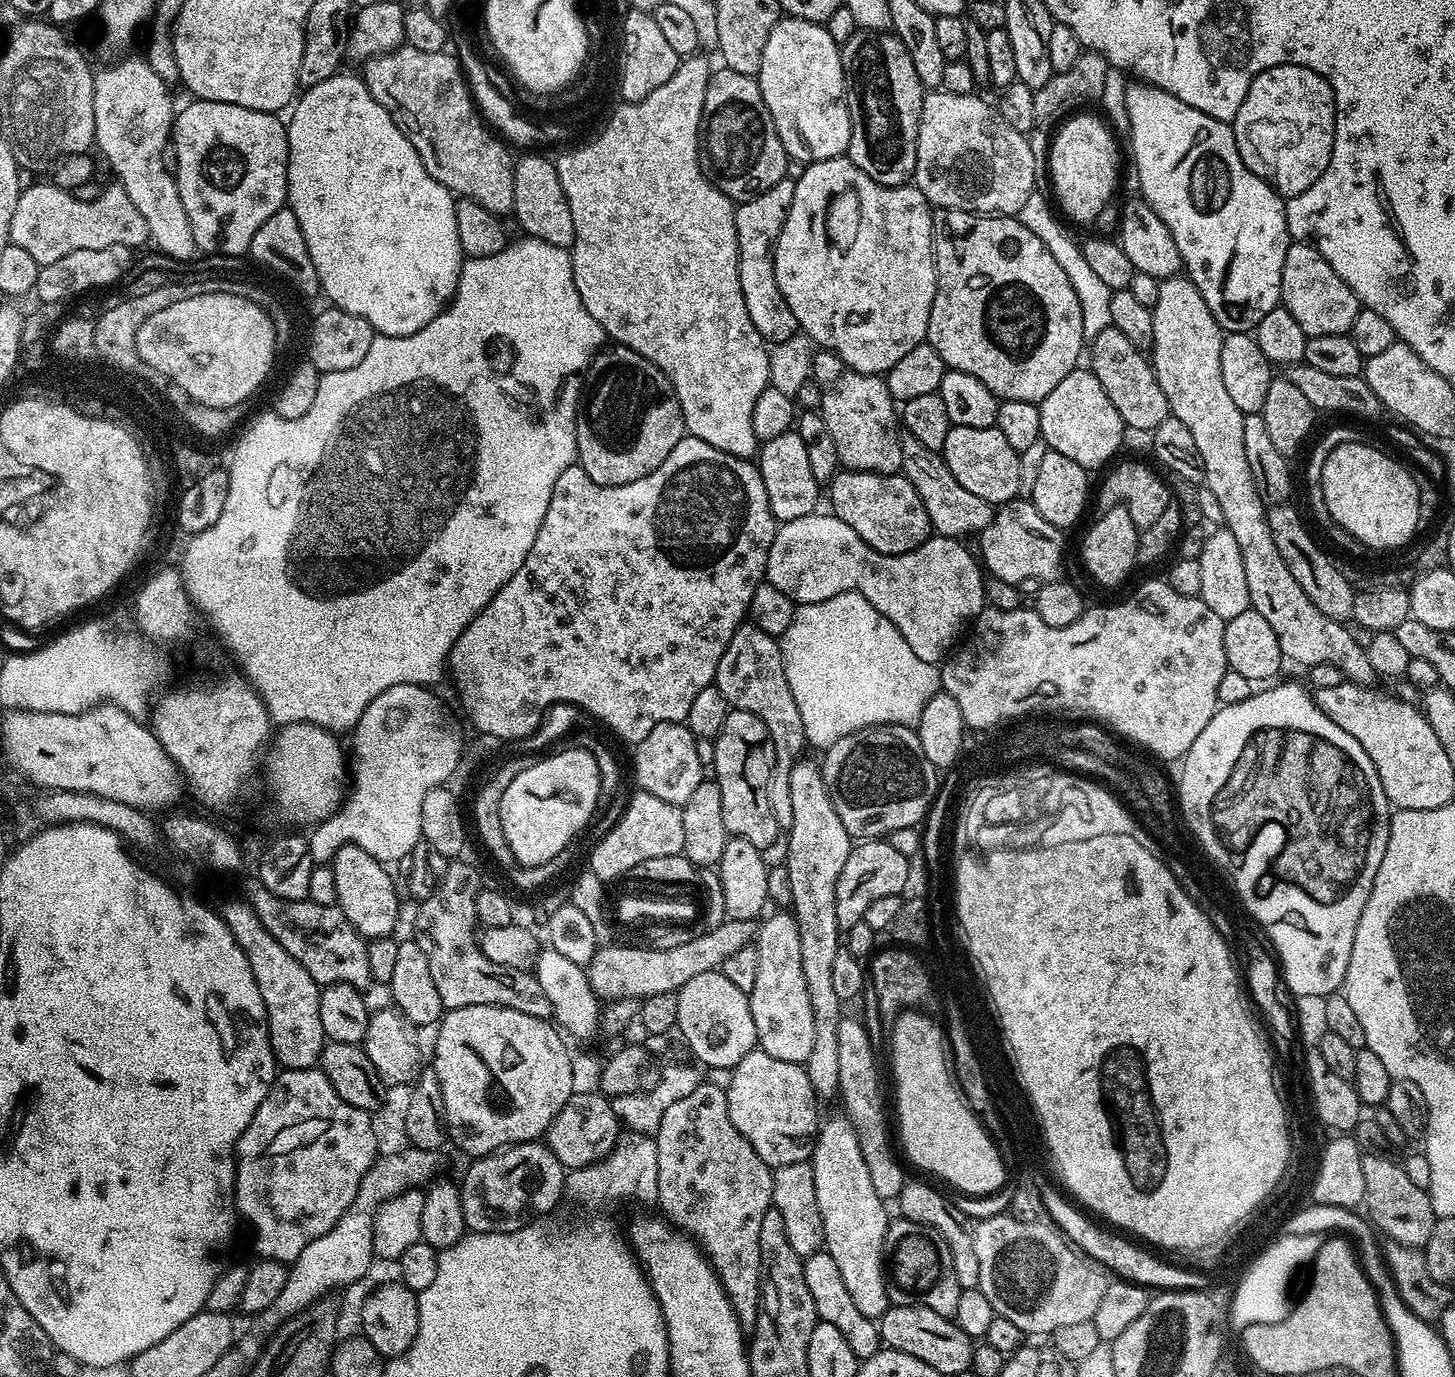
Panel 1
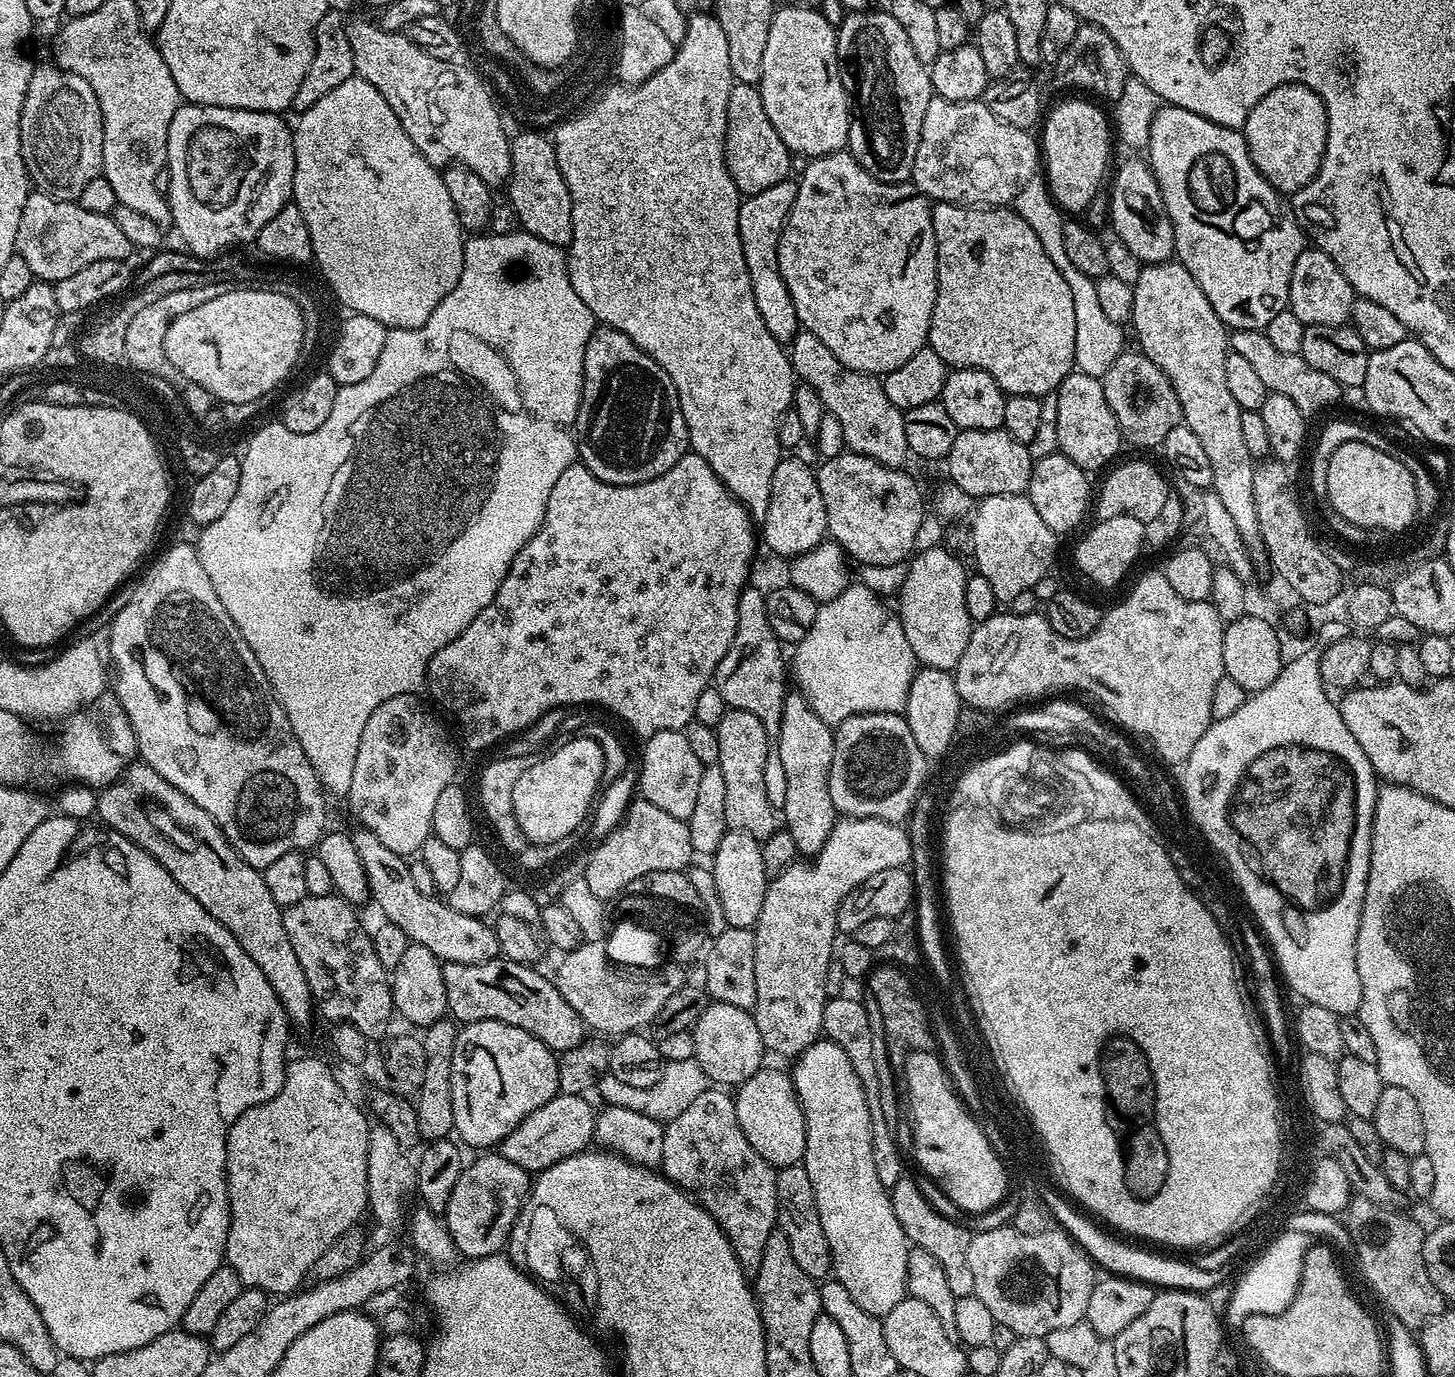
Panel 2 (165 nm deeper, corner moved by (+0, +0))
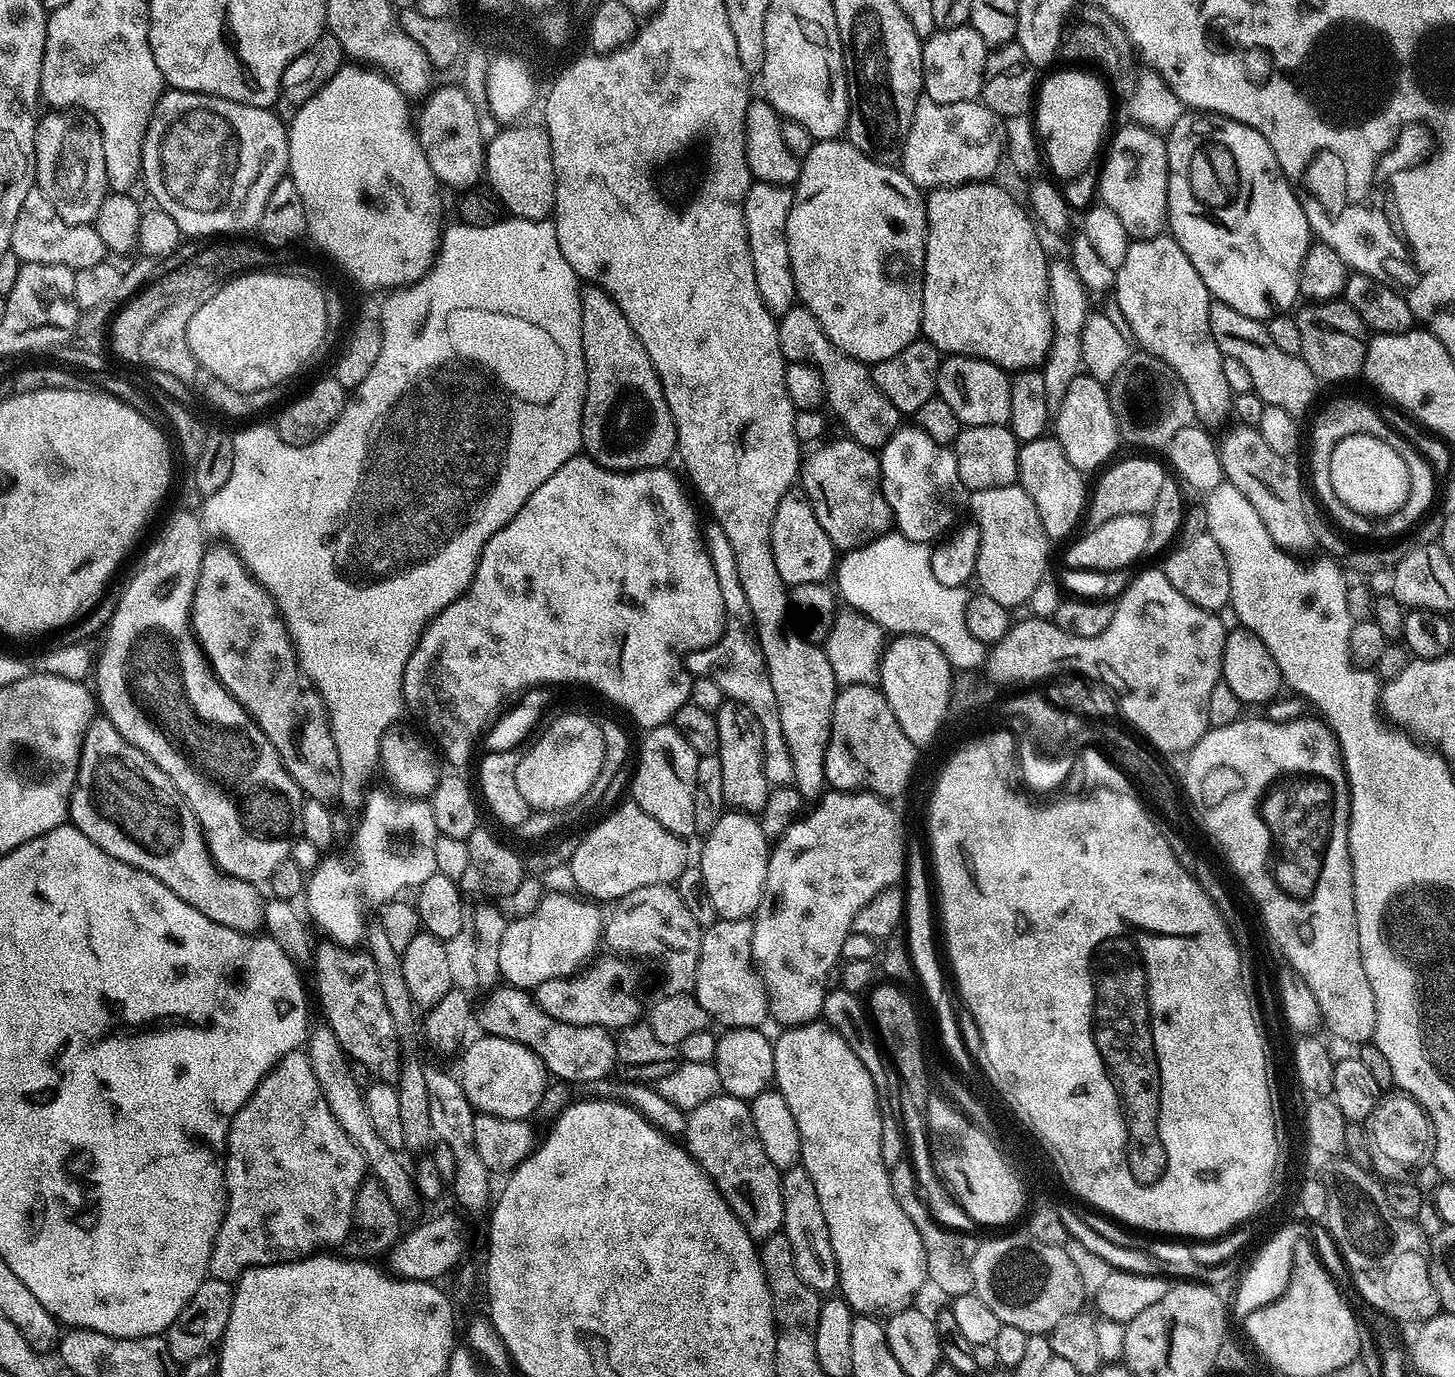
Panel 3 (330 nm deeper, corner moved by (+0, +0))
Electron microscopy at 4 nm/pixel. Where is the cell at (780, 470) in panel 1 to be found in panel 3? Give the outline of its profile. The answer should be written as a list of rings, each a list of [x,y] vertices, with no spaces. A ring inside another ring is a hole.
[[[796,490],[787,492],[782,502],[778,502],[778,514],[774,514],[774,526],[772,527],[772,549],[774,550],[774,566],[778,566],[778,574],[782,574],[784,583],[789,586],[806,582],[823,584],[833,575],[838,563],[838,550],[830,542],[826,530],[822,530],[822,522],[818,522],[812,509],[812,503],[808,501],[807,496]]]

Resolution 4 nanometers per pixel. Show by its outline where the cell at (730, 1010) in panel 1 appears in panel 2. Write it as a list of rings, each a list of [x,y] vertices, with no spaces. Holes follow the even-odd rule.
[[[709,1002],[691,1028],[695,1059],[711,1083],[720,1086],[739,1086],[765,1063],[766,1049],[758,1034],[756,1017],[747,1008]]]

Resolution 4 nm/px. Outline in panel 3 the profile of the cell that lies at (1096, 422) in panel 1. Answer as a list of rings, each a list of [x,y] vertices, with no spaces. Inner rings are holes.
[[[1081,374],[1074,378],[1074,382],[1070,382],[1066,398],[1062,398],[1060,409],[1054,413],[1054,439],[1062,446],[1062,450],[1066,450],[1066,458],[1070,458],[1071,464],[1085,474],[1103,469],[1117,455],[1116,447],[1122,444],[1120,427],[1110,410],[1108,389],[1101,381]]]

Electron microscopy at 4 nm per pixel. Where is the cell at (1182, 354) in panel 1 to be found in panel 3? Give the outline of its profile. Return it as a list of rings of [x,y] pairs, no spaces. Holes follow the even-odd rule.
[[[1161,234],[1149,240],[1132,240],[1126,250],[1126,262],[1122,262],[1122,266],[1116,269],[1115,296],[1116,308],[1121,316],[1119,319],[1123,321],[1126,328],[1128,323],[1127,331],[1131,339],[1135,343],[1137,340],[1140,343],[1137,345],[1143,351],[1166,362],[1166,366],[1170,366],[1170,370],[1174,370],[1174,374],[1182,378],[1182,386],[1186,386],[1186,394],[1190,394],[1190,402],[1194,402],[1196,420],[1201,425],[1216,430],[1227,416],[1233,415],[1234,393],[1226,383],[1226,373],[1222,370],[1225,356],[1218,350],[1218,342],[1214,342],[1214,334],[1210,334],[1212,295],[1208,292],[1206,282],[1198,278],[1198,270],[1194,270],[1182,246],[1178,246],[1178,242],[1171,234]]]

